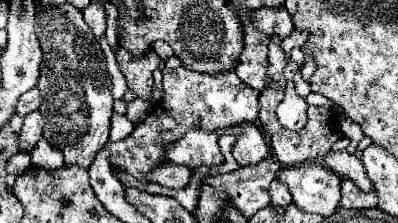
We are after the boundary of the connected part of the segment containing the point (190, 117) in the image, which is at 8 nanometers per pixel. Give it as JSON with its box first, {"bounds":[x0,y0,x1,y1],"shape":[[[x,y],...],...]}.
{"bounds":[105,66,259,184],"shape":[[[183,66],[175,70],[163,68],[163,90],[165,96],[159,104],[161,110],[149,114],[127,138],[119,142],[109,140],[105,144],[105,150],[109,150],[109,160],[145,184],[149,184],[145,180],[147,174],[159,164],[163,164],[165,148],[189,130],[203,128],[209,132],[219,132],[227,126],[235,126],[245,120],[255,122],[259,116],[257,90],[249,90],[249,86],[245,86],[235,72],[221,72],[217,76],[209,76],[201,72],[191,72]]]}

